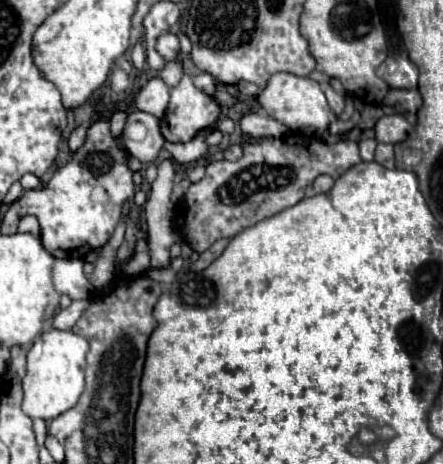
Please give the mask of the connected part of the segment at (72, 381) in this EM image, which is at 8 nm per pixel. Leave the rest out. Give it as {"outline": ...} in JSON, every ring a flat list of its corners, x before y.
{"outline":[[46,330,26,352,26,376,22,378,24,402,22,410,30,418,54,420,70,410,84,392,84,366,88,342,74,332]]}

